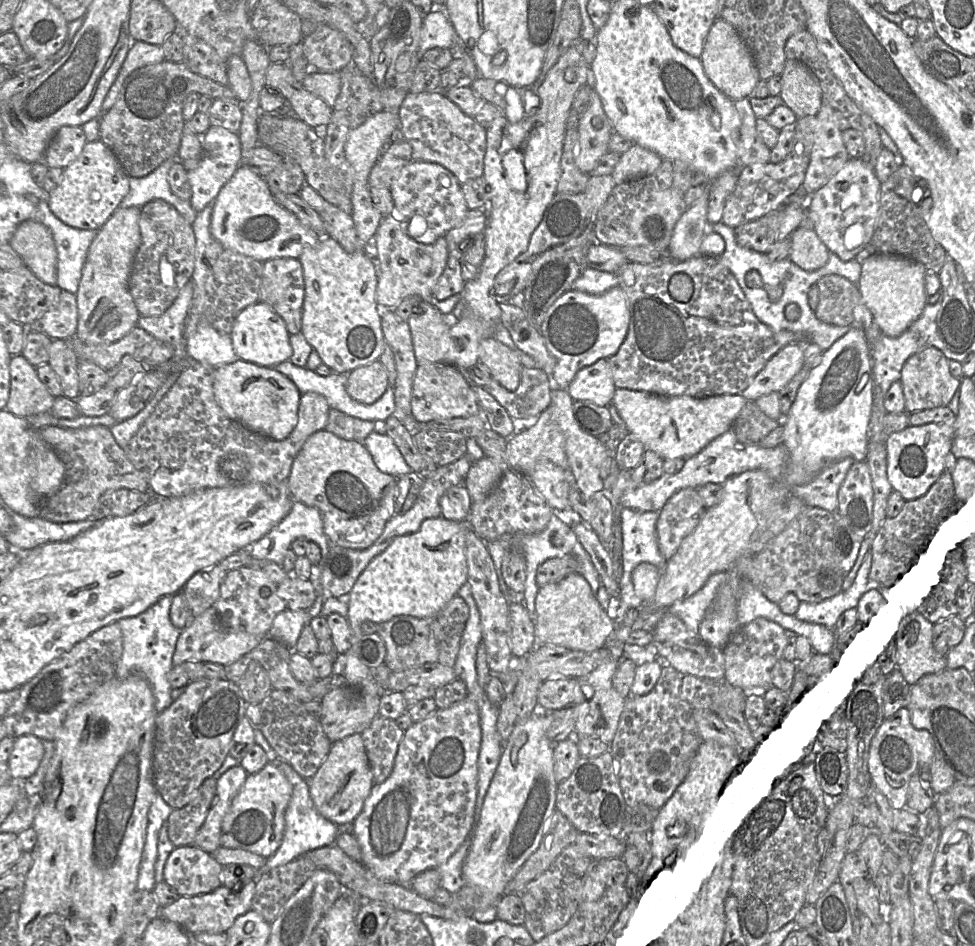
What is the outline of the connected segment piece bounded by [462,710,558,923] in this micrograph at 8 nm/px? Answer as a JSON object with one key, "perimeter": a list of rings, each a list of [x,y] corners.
{"perimeter":[[[538,710],[525,721],[516,723],[502,750],[499,764],[485,796],[480,821],[462,866],[466,885],[477,887],[481,891],[478,909],[472,916],[480,923],[490,923],[497,919],[498,900],[505,894],[507,884],[538,849],[546,823],[555,811],[558,784],[554,774],[554,746],[546,735],[549,724],[550,717]]]}

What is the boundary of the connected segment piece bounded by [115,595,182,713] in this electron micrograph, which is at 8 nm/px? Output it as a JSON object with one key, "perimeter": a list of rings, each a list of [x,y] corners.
{"perimeter":[[[165,595],[141,614],[117,621],[123,634],[123,652],[115,676],[119,679],[124,679],[131,674],[144,677],[153,692],[158,713],[173,702],[170,696],[172,688],[167,680],[167,674],[173,667],[172,657],[182,631],[170,620],[172,598],[173,595]]]}

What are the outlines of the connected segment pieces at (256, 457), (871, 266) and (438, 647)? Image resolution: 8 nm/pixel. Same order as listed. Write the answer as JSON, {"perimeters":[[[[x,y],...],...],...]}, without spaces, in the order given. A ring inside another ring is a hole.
{"perimeters":[[[[194,362],[184,370],[157,404],[154,412],[123,448],[134,467],[146,477],[151,491],[156,496],[180,497],[207,488],[251,483],[287,484],[292,463],[305,441],[313,433],[325,429],[327,425],[331,410],[327,400],[316,392],[308,392],[300,397],[297,424],[287,438],[274,440],[253,432],[241,423],[231,420],[216,403],[213,392],[213,374],[214,368],[201,362]]],[[[872,255],[863,261],[857,286],[883,335],[900,336],[921,315],[927,304],[926,272],[921,263],[898,255]]],[[[456,595],[444,609],[432,617],[420,619],[412,616],[397,616],[378,624],[377,634],[386,646],[384,665],[392,672],[401,672],[431,663],[454,667],[468,619],[468,605]]]]}

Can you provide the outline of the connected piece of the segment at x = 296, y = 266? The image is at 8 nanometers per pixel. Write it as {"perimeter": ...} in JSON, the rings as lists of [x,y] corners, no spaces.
{"perimeter":[[[298,259],[263,262],[259,300],[282,317],[289,334],[301,332],[304,292],[303,269]]]}

